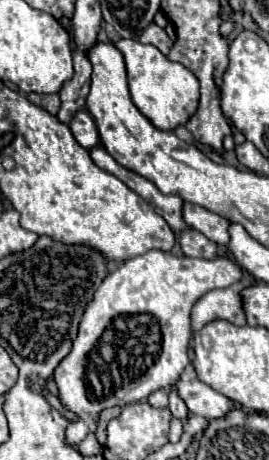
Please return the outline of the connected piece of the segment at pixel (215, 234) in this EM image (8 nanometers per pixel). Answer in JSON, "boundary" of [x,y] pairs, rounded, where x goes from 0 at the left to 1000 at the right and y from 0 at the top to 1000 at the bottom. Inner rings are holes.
{"boundary":[[[684,439],[677,448],[677,474],[684,483],[751,504],[766,517],[781,517],[788,526],[803,526],[810,535],[840,535],[848,530],[848,478],[706,439]]]}

